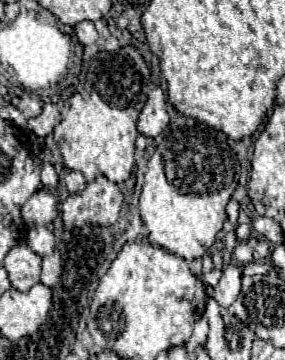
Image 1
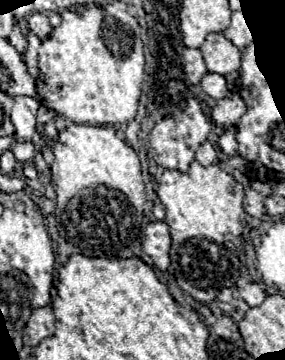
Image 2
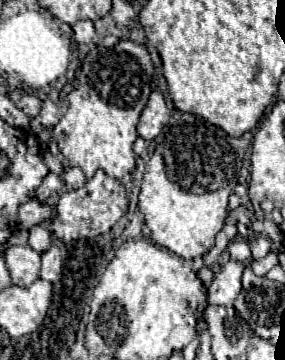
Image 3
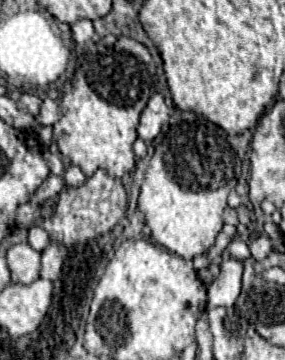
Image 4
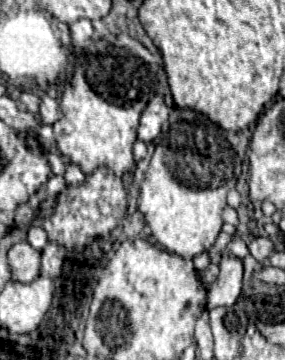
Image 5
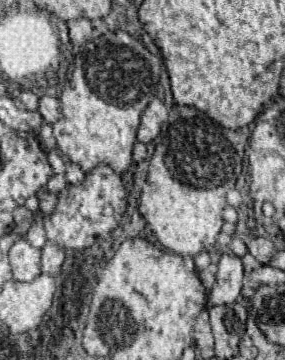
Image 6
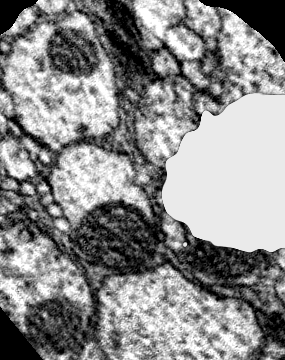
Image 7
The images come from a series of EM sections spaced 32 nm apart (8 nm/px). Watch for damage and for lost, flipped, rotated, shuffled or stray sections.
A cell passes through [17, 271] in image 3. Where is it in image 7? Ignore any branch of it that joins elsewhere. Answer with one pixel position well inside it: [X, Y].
[185, 44]

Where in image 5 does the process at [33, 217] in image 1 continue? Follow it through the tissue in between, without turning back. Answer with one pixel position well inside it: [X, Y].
[25, 213]

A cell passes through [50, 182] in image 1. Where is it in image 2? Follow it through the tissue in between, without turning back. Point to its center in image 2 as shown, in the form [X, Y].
[227, 142]

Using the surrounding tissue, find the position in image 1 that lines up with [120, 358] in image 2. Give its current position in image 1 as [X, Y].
[232, 25]

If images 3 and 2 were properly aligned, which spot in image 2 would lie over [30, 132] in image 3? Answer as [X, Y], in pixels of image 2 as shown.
[265, 181]

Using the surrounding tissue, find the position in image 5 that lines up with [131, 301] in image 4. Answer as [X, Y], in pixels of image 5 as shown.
[131, 301]

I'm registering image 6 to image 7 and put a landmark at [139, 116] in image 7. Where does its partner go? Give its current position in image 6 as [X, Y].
[105, 232]

